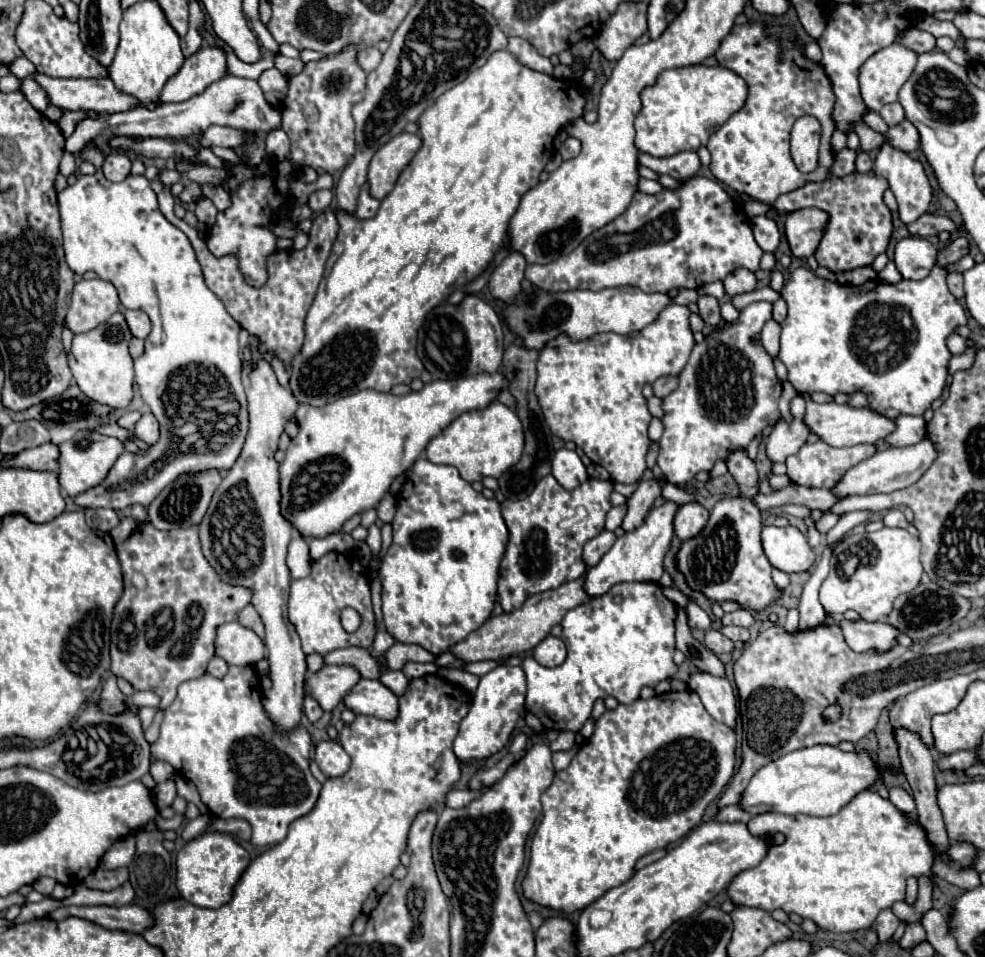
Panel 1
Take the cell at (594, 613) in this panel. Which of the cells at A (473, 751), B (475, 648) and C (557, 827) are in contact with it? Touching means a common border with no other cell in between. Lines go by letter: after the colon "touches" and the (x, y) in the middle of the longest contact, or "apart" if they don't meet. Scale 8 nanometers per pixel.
A: touches (526, 686)
B: touches (573, 608)
C: touches (629, 703)

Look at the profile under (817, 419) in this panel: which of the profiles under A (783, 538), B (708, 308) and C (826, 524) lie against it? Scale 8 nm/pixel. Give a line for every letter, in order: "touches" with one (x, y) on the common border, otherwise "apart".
A: apart
B: apart
C: apart

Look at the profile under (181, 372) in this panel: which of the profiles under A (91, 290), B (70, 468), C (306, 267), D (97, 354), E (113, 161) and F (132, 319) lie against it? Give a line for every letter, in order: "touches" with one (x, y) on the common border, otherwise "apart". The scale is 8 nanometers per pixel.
A: touches (113, 286)
B: touches (104, 478)
C: touches (197, 262)
D: touches (134, 373)
E: touches (107, 178)
F: touches (145, 314)

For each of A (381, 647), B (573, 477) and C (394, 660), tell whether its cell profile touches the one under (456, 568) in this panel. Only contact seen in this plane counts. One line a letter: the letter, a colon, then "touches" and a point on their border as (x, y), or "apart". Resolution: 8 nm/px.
A: touches (388, 632)
B: apart
C: touches (417, 645)

